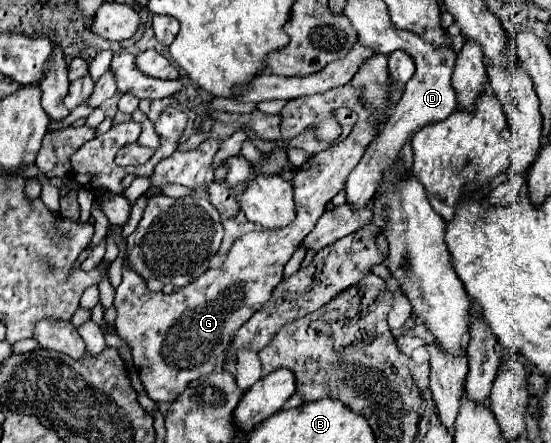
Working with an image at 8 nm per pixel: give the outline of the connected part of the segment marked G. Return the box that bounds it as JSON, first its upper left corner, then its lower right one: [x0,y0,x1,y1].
[114,86,378,402]

